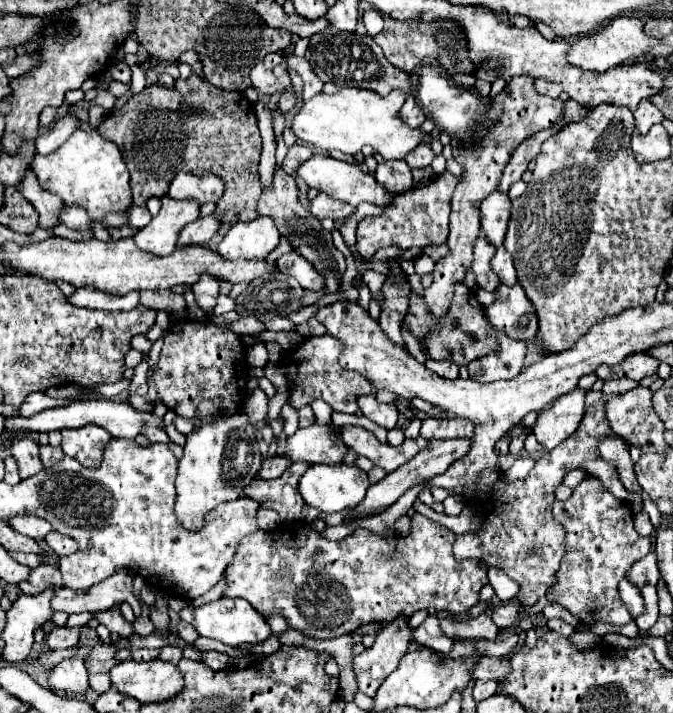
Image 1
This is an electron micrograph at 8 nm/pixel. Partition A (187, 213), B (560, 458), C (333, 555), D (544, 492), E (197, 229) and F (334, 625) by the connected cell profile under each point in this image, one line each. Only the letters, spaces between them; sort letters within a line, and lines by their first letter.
A
B D
C F
E

